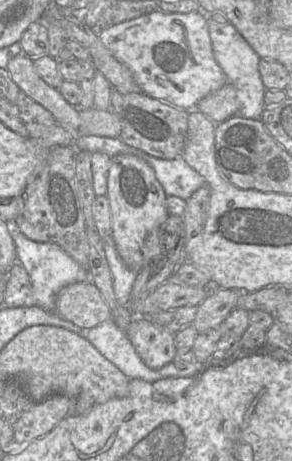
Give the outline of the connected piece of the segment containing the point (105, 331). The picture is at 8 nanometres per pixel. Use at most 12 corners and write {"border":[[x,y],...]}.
{"border":[[113,319],[85,338],[129,379],[190,377],[196,362],[147,367]]}

